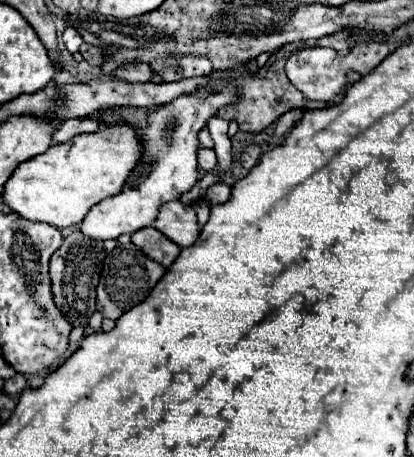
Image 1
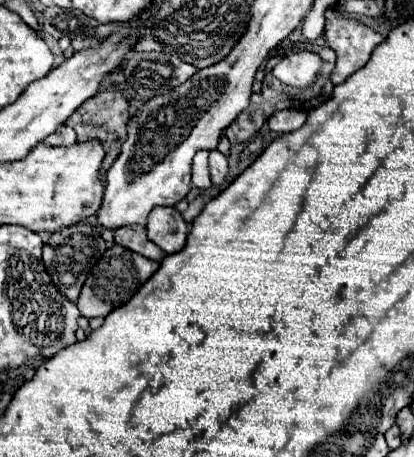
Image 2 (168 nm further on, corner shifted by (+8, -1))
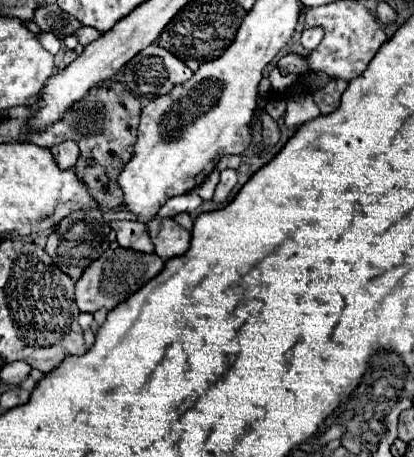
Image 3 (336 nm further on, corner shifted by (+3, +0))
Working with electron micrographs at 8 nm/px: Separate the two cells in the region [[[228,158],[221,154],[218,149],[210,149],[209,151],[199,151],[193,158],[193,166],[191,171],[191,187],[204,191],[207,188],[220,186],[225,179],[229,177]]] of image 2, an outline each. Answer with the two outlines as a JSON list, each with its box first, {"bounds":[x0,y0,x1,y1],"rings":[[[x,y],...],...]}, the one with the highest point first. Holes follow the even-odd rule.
[{"bounds":[209,149,229,186],"rings":[[[218,149],[209,150],[209,170],[211,182],[214,186],[220,186],[229,177],[228,158]]]},{"bounds":[191,151,212,191],"rings":[[[199,151],[193,158],[191,187],[204,191],[212,187],[209,170],[209,151]]]}]

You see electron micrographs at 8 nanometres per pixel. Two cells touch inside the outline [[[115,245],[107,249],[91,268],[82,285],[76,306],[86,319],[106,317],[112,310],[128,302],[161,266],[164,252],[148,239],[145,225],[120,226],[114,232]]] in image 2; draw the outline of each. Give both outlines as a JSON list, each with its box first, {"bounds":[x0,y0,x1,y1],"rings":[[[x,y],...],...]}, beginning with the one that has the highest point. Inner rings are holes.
[{"bounds":[114,225,165,261],"rings":[[[145,225],[120,226],[114,232],[114,243],[150,260],[161,261],[165,256],[164,252],[148,239]]]},{"bounds":[76,244,161,319],"rings":[[[115,244],[104,252],[86,277],[76,303],[78,311],[86,319],[106,317],[111,314],[112,310],[128,302],[139,288],[158,271],[159,266],[161,266],[161,261],[150,260]]]}]

